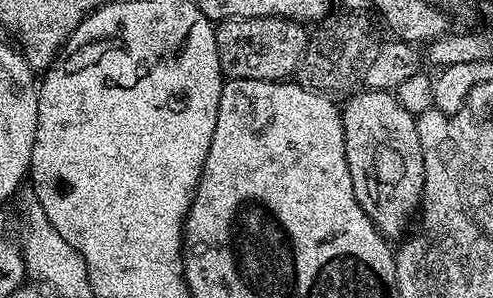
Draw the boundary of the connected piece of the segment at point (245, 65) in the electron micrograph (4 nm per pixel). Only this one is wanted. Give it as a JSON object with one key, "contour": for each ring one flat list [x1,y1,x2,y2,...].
{"contour":[[232,18,216,23,217,47,222,75,226,79,285,80,296,71,309,43,306,27,286,18]]}

